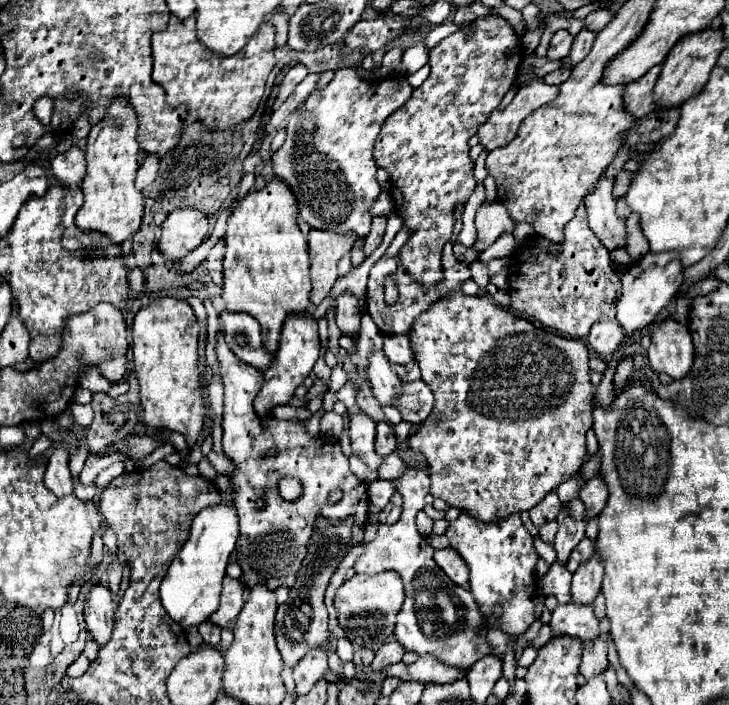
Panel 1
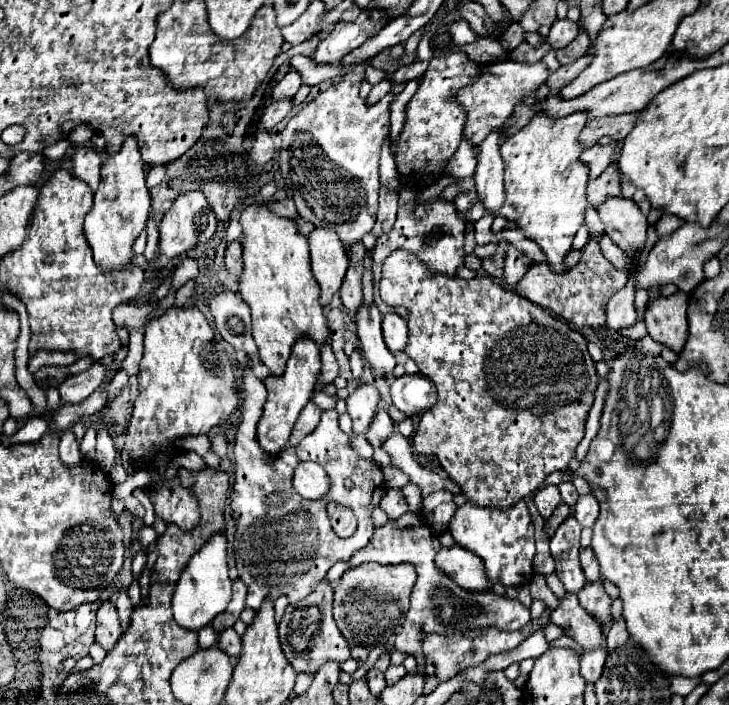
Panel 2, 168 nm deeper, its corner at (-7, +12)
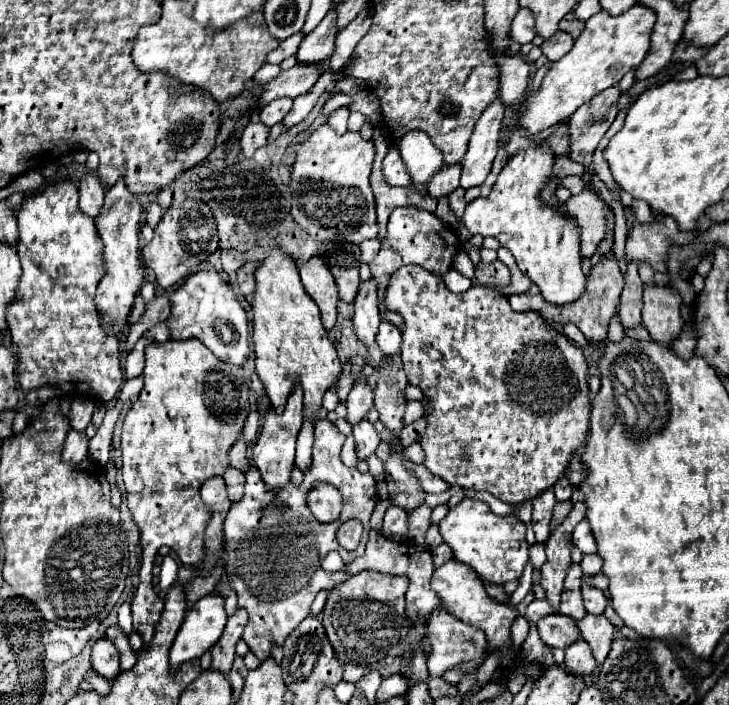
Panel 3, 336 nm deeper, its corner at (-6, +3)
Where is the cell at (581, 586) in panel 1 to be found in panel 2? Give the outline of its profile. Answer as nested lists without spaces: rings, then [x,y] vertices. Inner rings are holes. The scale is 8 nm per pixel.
[[[596,580],[594,584],[586,582],[582,592],[578,592],[578,600],[586,612],[590,612],[602,626],[606,626],[612,616],[610,616],[610,596],[606,594],[602,580]]]

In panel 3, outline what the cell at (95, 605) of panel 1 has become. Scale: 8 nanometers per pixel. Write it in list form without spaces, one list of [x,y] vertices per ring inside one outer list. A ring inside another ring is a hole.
[[[109,639],[95,641],[93,651],[91,651],[91,665],[93,665],[93,671],[99,673],[101,677],[105,677],[107,681],[113,681],[113,677],[117,677],[119,653],[117,653],[113,641],[109,641]]]

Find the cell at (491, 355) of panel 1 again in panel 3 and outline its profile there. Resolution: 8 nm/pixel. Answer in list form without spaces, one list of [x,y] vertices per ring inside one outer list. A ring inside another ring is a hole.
[[[407,265],[401,267],[389,281],[387,293],[385,293],[385,303],[391,311],[399,313],[405,319],[405,329],[403,329],[403,345],[401,345],[401,357],[403,357],[403,367],[409,377],[409,383],[417,383],[417,387],[423,391],[425,397],[433,403],[431,413],[427,415],[427,427],[423,437],[419,439],[423,451],[425,451],[425,467],[433,473],[439,475],[445,483],[449,485],[461,485],[463,489],[475,489],[475,491],[489,491],[493,497],[519,505],[531,497],[537,497],[545,489],[553,487],[555,481],[563,475],[563,471],[569,465],[569,459],[573,453],[581,447],[581,443],[587,437],[589,429],[589,413],[591,413],[591,401],[589,401],[589,387],[587,387],[587,361],[577,345],[573,345],[565,335],[557,333],[553,327],[549,327],[543,317],[535,311],[513,311],[509,307],[509,301],[499,295],[497,289],[475,285],[467,289],[465,293],[451,293],[443,279],[439,275],[427,273],[419,265]]]

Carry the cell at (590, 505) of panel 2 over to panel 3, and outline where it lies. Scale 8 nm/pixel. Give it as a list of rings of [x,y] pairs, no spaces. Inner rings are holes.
[[[583,519],[583,521],[575,527],[573,543],[575,543],[575,547],[577,547],[583,555],[587,555],[587,553],[597,553],[595,537],[593,537],[593,533],[591,533],[591,527],[589,527],[587,519]]]

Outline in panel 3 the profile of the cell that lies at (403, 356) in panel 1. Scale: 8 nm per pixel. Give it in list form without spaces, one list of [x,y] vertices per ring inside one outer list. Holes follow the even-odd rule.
[[[383,319],[377,331],[377,345],[383,351],[383,355],[397,353],[401,349],[401,331],[393,323]]]

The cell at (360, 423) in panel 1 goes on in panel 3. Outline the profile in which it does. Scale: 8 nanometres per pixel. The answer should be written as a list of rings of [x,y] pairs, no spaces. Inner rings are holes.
[[[359,377],[347,397],[347,421],[351,425],[363,421],[367,411],[373,407],[373,391],[365,377]]]

